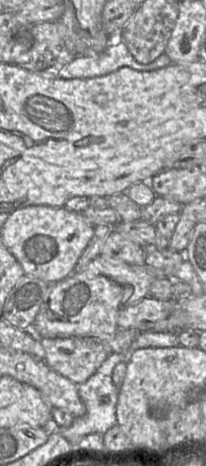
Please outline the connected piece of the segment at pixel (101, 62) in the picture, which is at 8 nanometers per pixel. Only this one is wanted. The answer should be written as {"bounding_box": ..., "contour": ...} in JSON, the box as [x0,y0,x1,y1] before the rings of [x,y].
{"bounding_box":[58,38,172,79],"contour":[[[117,38],[99,54],[77,56],[59,71],[58,76],[63,79],[93,78],[107,75],[122,67],[130,67],[138,71],[153,71],[167,67],[172,63],[166,52],[151,63],[138,63],[125,43],[120,38]]]}

